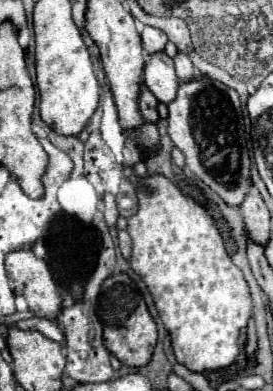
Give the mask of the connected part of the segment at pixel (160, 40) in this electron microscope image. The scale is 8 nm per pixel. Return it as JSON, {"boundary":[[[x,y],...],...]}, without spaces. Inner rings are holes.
{"boundary":[[[143,26],[143,30],[141,30],[141,42],[143,42],[143,48],[145,48],[147,54],[155,54],[155,52],[159,52],[159,50],[165,48],[167,36],[159,28]]]}

